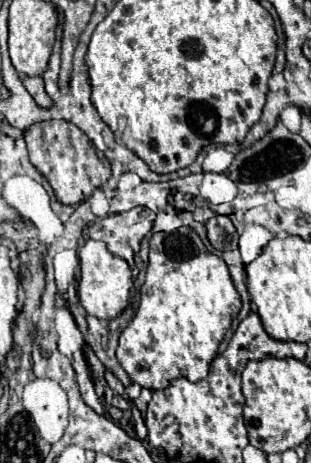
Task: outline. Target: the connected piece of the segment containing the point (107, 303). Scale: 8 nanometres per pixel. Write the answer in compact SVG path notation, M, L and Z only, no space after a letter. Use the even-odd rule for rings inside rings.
M88 240L78 250L78 260L80 260L78 300L82 308L96 318L104 318L104 320L116 318L130 304L130 288L134 284L132 270L128 268L126 260L110 254L106 244L96 240Z

